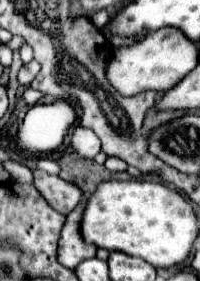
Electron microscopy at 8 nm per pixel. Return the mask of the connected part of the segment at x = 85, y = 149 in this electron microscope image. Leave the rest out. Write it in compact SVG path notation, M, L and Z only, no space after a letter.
M77 126L73 130L73 136L71 136L71 148L77 154L85 156L85 158L95 158L95 154L101 150L101 142L93 134L93 130L83 128L83 126Z

